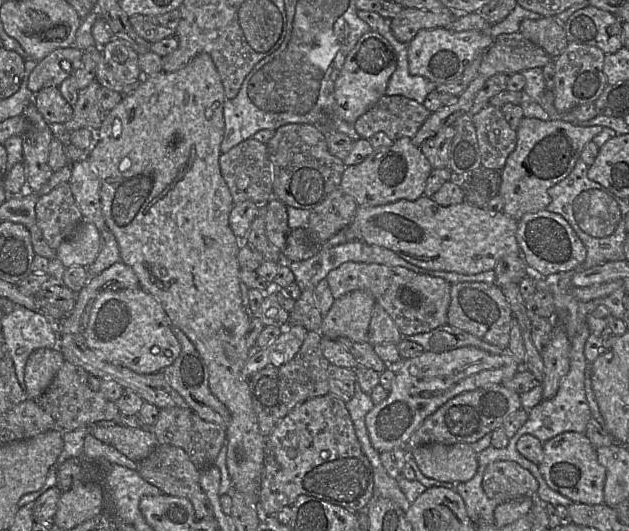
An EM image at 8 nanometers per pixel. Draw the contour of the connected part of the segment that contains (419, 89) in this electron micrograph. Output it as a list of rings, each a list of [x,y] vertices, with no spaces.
[[[384,18],[377,30],[393,47],[397,66],[391,75],[385,96],[401,95],[423,104],[427,95],[436,90],[434,82],[419,75],[412,75],[408,67],[408,44],[398,41],[391,31],[391,19]]]

